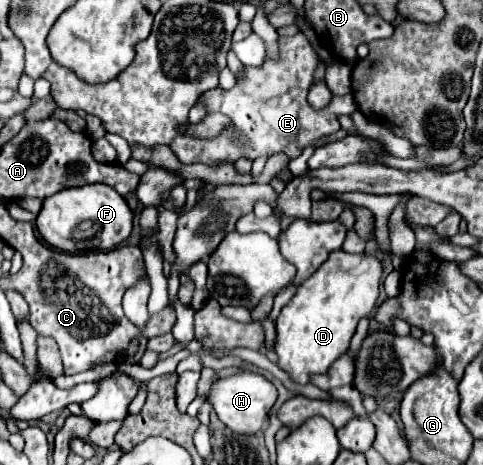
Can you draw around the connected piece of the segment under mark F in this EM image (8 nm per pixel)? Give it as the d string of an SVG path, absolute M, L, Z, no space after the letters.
M86 184L82 188L66 188L66 192L56 192L54 196L48 196L42 200L42 210L36 218L38 232L42 238L62 252L88 252L88 250L110 250L116 248L120 242L124 242L132 232L132 220L134 214L128 208L126 200L118 196L112 188L106 188L106 184Z

